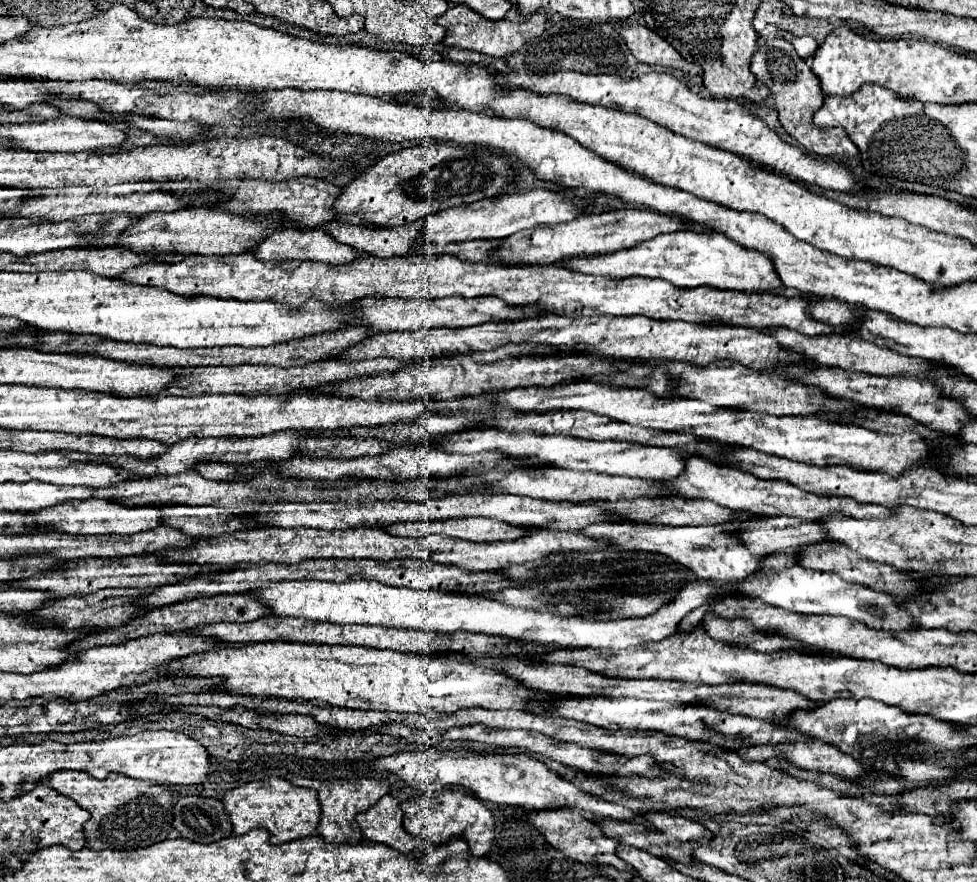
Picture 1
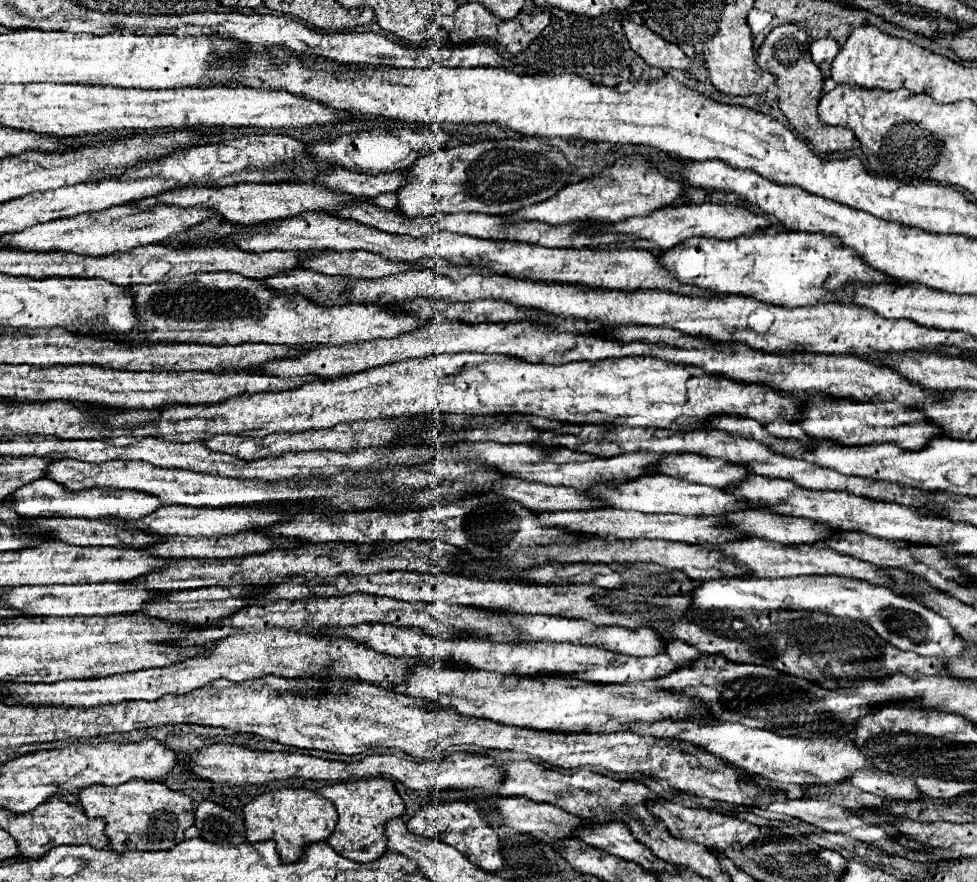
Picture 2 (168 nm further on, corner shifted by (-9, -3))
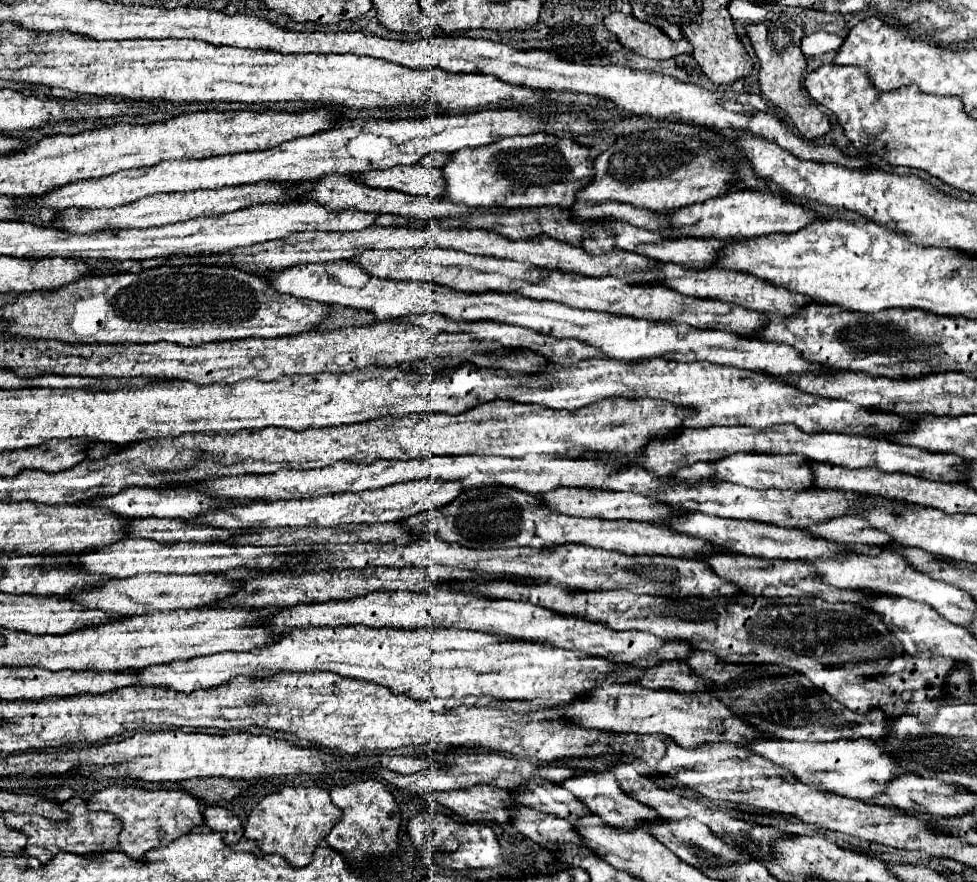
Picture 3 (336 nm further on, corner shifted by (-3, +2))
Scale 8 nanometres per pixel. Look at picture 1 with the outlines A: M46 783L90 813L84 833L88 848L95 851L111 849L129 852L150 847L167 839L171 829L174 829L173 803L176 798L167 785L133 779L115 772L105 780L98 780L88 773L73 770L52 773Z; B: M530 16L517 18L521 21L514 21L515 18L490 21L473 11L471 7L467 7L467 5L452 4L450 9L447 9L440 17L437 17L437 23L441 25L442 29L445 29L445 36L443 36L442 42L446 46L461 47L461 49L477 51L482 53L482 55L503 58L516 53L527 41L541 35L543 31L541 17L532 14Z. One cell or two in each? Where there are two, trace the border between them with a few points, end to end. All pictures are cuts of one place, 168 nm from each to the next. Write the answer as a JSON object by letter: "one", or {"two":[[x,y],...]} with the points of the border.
{"A":"one","B":"one"}

